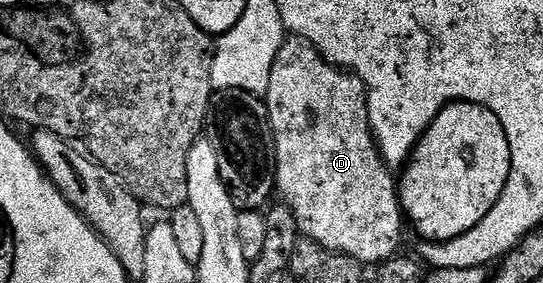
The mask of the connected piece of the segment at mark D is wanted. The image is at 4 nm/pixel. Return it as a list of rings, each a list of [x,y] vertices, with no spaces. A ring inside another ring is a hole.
[[[299,37],[285,38],[279,53],[274,57],[274,65],[270,70],[270,83],[266,96],[268,105],[268,120],[272,126],[272,132],[276,134],[276,191],[281,195],[283,206],[289,207],[298,221],[298,229],[301,236],[312,239],[318,245],[322,245],[331,251],[337,251],[343,255],[354,257],[358,262],[365,265],[379,265],[401,250],[400,234],[406,231],[406,216],[400,205],[400,192],[397,180],[390,170],[380,151],[376,148],[376,139],[370,129],[370,117],[368,116],[368,89],[362,80],[355,75],[335,67],[324,59],[314,45]]]

